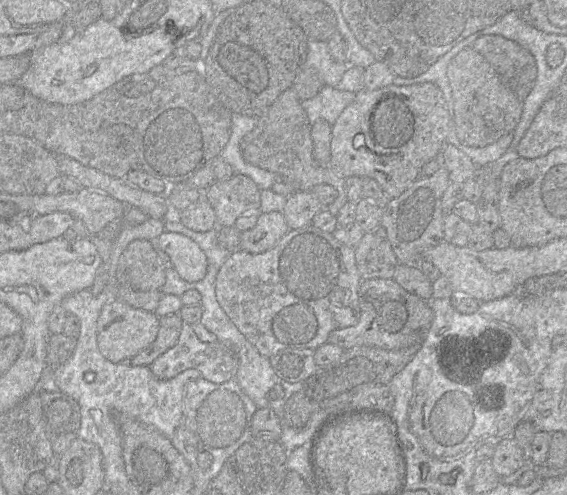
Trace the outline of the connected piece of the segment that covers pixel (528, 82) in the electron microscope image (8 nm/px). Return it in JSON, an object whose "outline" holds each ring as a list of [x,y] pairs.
{"outline":[[[484,35],[471,46],[496,71],[502,82],[523,102],[534,87],[537,66],[533,55],[500,35]]]}

